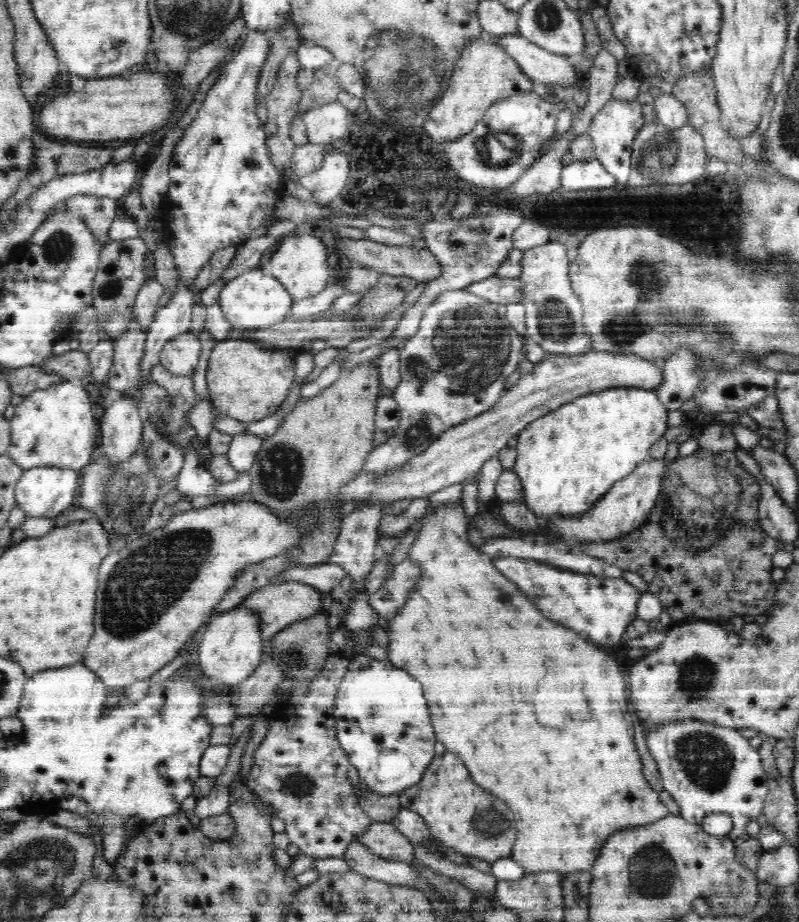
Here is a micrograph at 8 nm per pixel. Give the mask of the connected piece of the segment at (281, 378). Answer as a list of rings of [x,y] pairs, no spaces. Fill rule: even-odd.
[[[226,339],[210,352],[206,382],[210,401],[220,415],[249,425],[275,414],[286,400],[294,379],[294,359],[284,350],[268,350],[252,341]]]

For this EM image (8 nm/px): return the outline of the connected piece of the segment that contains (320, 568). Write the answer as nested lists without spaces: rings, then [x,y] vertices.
[[[321,563],[307,566],[288,567],[286,571],[279,573],[271,579],[272,583],[284,582],[284,580],[293,580],[294,582],[303,582],[321,592],[331,592],[331,590],[345,576],[343,568],[336,563]]]

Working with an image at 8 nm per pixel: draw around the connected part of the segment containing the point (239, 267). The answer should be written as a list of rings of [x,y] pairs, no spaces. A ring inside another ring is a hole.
[[[270,235],[259,236],[258,238],[246,238],[237,247],[236,256],[230,262],[230,266],[226,268],[222,277],[222,286],[229,283],[232,279],[235,279],[242,272],[253,268],[258,268],[260,257],[270,246],[274,246],[274,243],[279,240],[273,238]]]

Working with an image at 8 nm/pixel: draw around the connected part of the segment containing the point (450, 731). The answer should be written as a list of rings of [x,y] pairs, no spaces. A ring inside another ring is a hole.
[[[461,501],[447,507],[441,505],[433,509],[428,508],[421,530],[408,553],[408,559],[411,560],[411,564],[417,566],[420,578],[416,582],[416,590],[408,594],[406,604],[387,622],[387,660],[395,667],[408,671],[408,674],[422,685],[437,740],[444,744],[448,752],[457,754],[464,760],[478,786],[504,800],[514,812],[517,839],[512,849],[512,859],[522,868],[526,868],[526,872],[546,870],[546,873],[560,872],[566,876],[574,872],[590,873],[596,858],[599,857],[598,850],[613,832],[650,824],[671,814],[658,797],[658,792],[650,787],[642,774],[642,761],[634,745],[634,722],[638,720],[630,710],[627,698],[628,684],[626,678],[622,678],[625,667],[618,666],[618,661],[610,654],[602,652],[593,643],[586,642],[577,632],[566,627],[560,628],[556,622],[544,618],[544,614],[522,594],[522,590],[496,570],[493,559],[473,546],[469,540],[467,523],[468,515]],[[490,724],[508,724],[508,728],[490,728]]]

